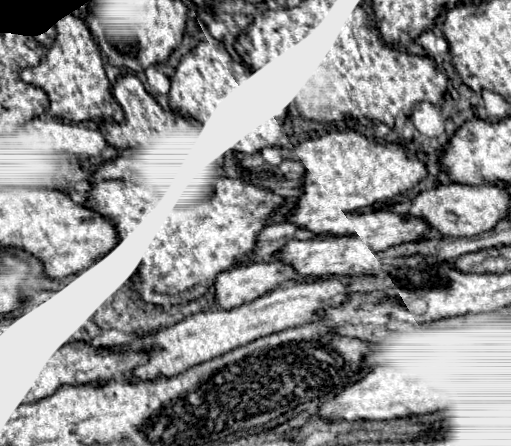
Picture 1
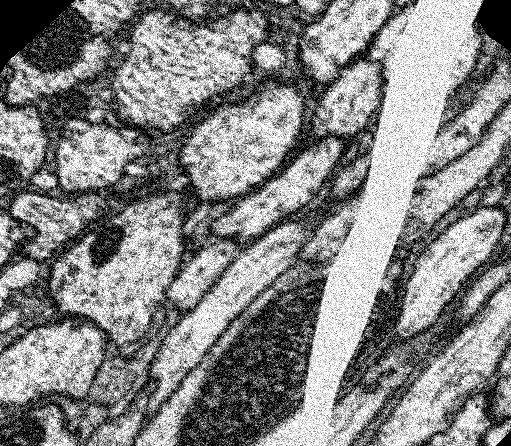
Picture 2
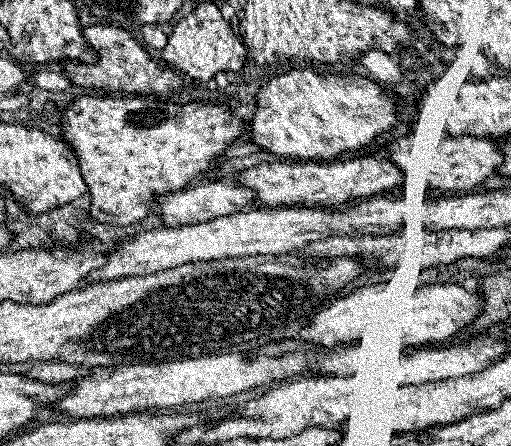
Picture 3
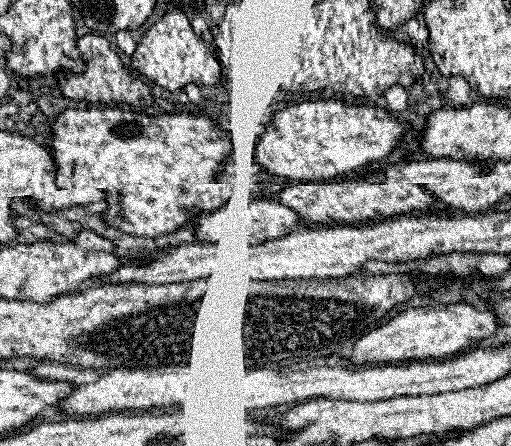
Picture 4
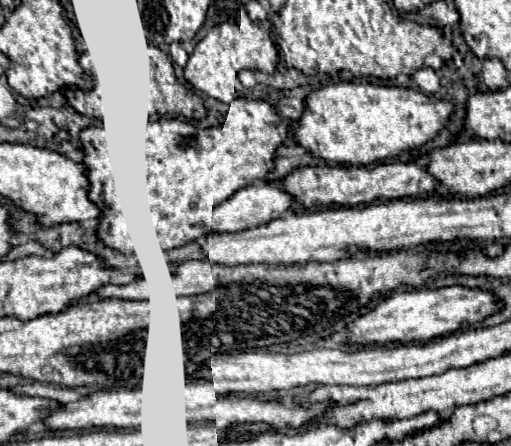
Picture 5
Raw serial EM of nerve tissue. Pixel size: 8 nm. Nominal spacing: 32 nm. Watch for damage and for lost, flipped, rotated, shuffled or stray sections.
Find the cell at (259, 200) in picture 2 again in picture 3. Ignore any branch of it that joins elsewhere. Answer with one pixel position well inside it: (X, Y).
(282, 185)

